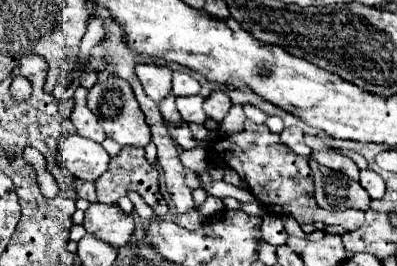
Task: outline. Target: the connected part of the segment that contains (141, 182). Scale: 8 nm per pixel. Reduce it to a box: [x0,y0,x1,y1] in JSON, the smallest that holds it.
[96,146,168,218]

